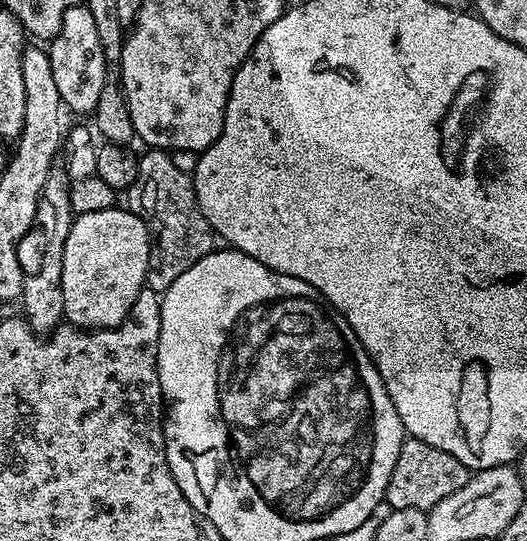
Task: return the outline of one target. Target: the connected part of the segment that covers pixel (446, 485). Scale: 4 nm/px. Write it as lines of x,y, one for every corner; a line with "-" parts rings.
413,438
402,441
400,458
396,458
396,466
392,466
392,478
386,487
385,503
391,508
421,508
429,510
436,507
448,494
456,494
460,486
470,481
472,472
452,454
444,450
436,450
436,446
428,446
428,442
420,442

